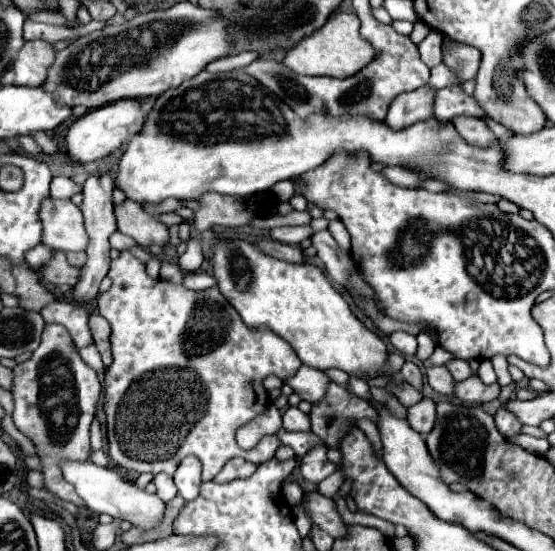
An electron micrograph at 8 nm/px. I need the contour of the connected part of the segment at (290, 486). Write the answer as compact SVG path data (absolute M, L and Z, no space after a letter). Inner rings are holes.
M288 482L288 484L282 486L282 494L284 494L286 502L288 502L290 506L294 506L294 502L298 502L298 498L302 498L304 490L302 490L296 482Z

